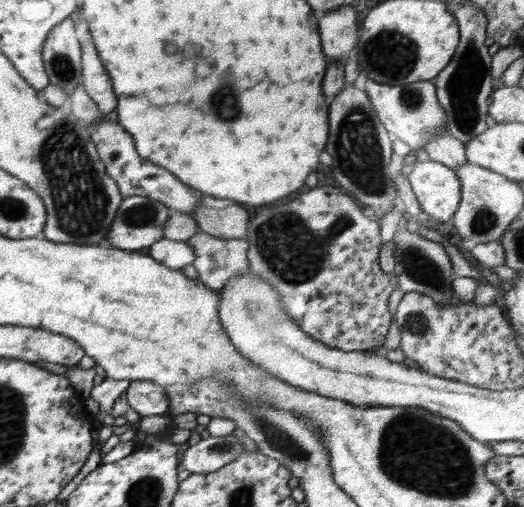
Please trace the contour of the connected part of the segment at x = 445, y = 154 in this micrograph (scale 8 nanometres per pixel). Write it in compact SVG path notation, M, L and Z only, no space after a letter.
M448 131L443 132L436 140L433 140L424 148L432 161L443 163L446 167L456 170L456 167L467 163L465 145L450 135Z

